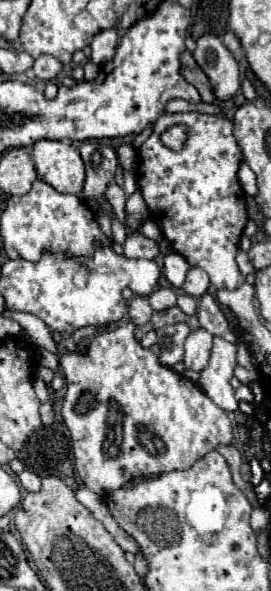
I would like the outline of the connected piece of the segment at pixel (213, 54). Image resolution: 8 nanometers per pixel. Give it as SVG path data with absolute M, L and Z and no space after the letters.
M204 34L198 38L194 58L210 78L212 90L218 100L228 100L238 92L238 62L216 34Z

